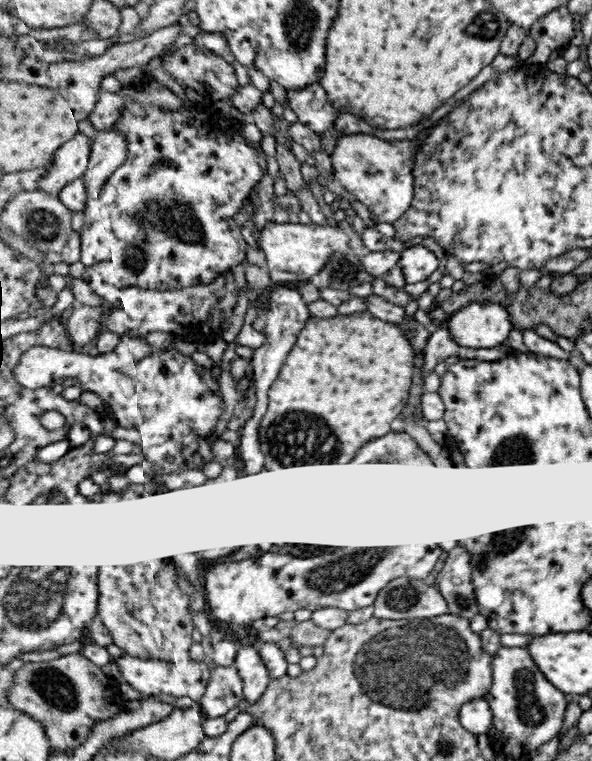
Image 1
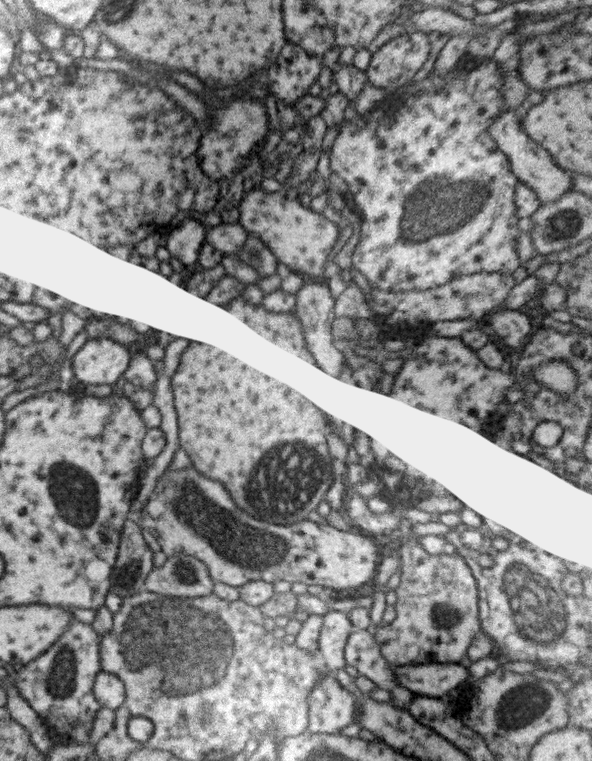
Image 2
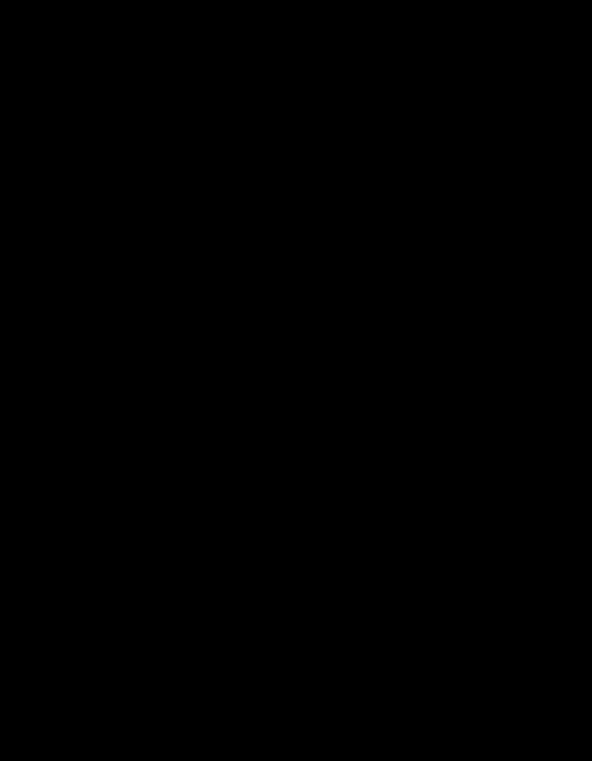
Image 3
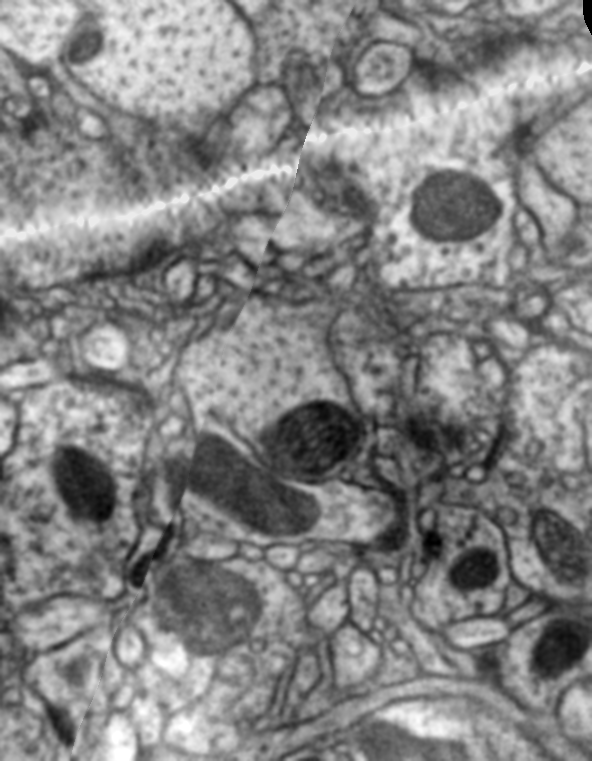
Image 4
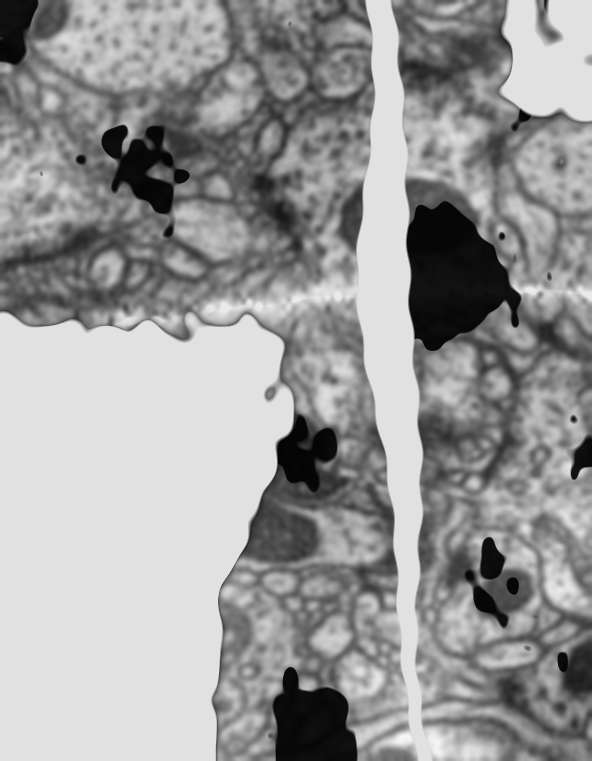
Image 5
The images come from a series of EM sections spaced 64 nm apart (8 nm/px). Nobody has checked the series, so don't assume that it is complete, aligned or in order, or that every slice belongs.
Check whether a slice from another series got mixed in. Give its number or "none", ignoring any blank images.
none

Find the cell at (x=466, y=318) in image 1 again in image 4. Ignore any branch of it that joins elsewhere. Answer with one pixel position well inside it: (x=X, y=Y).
(x=105, y=347)

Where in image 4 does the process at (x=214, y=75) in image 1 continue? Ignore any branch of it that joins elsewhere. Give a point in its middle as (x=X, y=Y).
(x=384, y=65)

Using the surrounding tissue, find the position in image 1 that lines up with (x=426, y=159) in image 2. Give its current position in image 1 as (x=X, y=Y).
(x=178, y=167)

